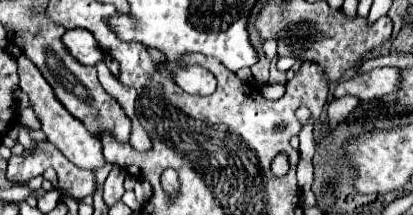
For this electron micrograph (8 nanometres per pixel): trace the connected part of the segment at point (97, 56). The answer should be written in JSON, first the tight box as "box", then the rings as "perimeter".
{"box":[62,29,104,65],"perimeter":[[[68,29],[62,37],[66,49],[82,63],[82,65],[96,65],[104,59],[102,49],[94,41],[94,35],[88,29]]]}

